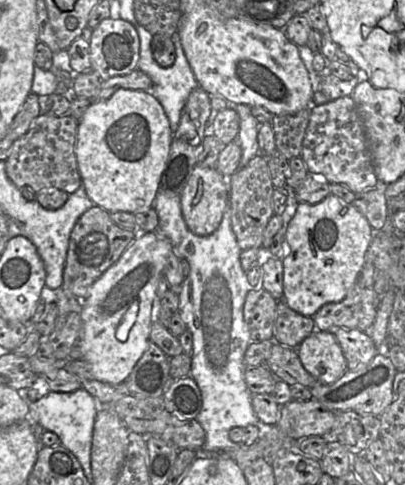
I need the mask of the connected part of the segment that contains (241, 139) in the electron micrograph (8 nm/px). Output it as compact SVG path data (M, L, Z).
M228 103L228 108L234 109L239 116L239 132L236 141L242 151L239 164L239 168L242 168L259 154L257 135L260 123L252 115L251 107L248 105Z

